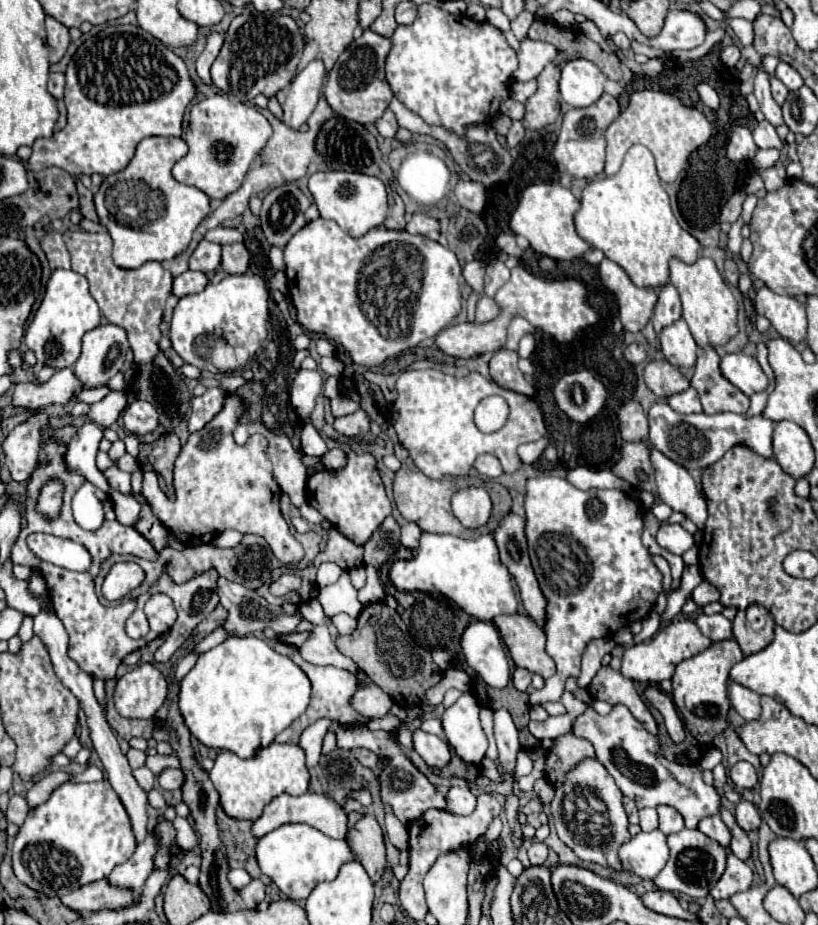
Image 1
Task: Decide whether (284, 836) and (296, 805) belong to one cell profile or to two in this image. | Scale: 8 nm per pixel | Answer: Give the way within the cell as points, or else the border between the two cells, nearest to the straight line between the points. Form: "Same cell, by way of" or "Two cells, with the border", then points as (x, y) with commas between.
Two cells, with the border (257, 839), (277, 830), (284, 824), (302, 823), (316, 828), (316, 830), (330, 838), (347, 840)

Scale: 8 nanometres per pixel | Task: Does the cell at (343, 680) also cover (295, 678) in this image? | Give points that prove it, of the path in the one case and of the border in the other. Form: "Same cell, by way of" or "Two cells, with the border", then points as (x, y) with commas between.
Two cells, with the border (273, 648), (278, 654), (288, 656), (294, 664), (297, 664), (311, 682), (311, 698), (306, 711), (283, 732)

